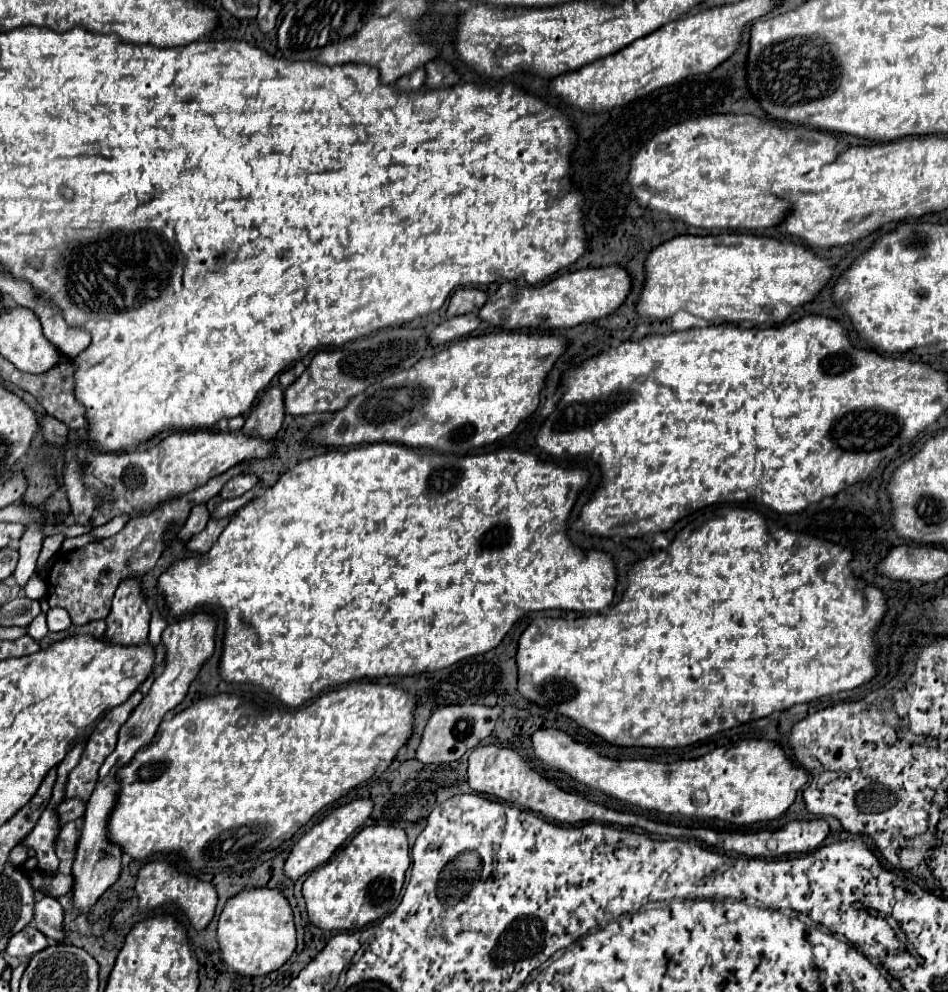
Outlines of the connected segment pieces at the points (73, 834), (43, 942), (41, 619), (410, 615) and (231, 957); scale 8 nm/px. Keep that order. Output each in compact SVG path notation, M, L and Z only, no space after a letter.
M66 823L58 835L58 841L56 841L56 853L58 853L58 859L74 859L76 855L76 847L78 847L78 839L80 839L80 833L78 833L78 823Z
M28 925L26 929L22 929L22 933L16 933L10 939L10 945L6 947L8 955L14 957L32 957L36 953L40 953L42 949L46 949L50 943L46 939L44 933L40 933L38 929L34 929L32 925Z
M40 613L40 615L26 627L26 631L28 631L28 635L30 635L32 639L40 641L40 639L48 633L48 625L46 625L46 617L44 617L44 613Z
M370 443L350 451L330 451L298 463L282 479L266 489L258 499L242 507L218 541L204 555L176 561L158 581L158 589L172 615L186 615L212 605L224 609L226 637L220 673L230 683L252 683L276 695L288 707L302 707L322 689L342 685L364 677L414 675L438 671L460 659L482 655L498 647L512 625L530 611L566 609L566 611L600 611L608 607L616 591L614 559L598 549L582 551L568 537L568 517L578 495L586 489L590 473L586 469L564 469L552 461L542 461L530 451L498 449L480 455L446 455L416 451L398 443Z
M244 889L228 899L218 921L218 943L224 961L242 975L266 975L280 969L296 951L292 907L276 889Z

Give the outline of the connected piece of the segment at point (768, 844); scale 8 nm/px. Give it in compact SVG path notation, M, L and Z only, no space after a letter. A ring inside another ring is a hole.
M824 819L814 821L790 821L778 831L760 831L760 833L720 833L720 849L734 851L746 857L780 857L780 855L798 855L810 853L820 847L828 835L828 823Z

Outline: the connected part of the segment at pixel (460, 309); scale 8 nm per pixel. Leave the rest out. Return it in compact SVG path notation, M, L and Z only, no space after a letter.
M458 289L450 303L448 303L448 317L454 317L454 315L464 315L464 313L472 313L474 309L478 311L484 303L486 303L486 293L480 291L480 289Z

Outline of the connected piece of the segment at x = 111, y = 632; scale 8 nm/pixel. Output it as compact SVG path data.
M126 579L118 585L120 595L114 595L112 611L106 617L108 629L104 639L116 641L122 645L146 643L148 639L148 623L150 623L150 607L144 599L142 585L138 579Z

